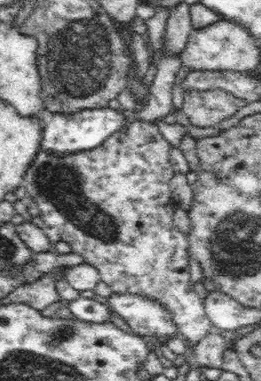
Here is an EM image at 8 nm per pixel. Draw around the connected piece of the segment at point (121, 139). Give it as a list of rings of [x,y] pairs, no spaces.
[[[134,120],[134,122],[122,127],[119,133],[114,133],[110,138],[107,138],[99,147],[89,151],[75,152],[66,156],[55,156],[51,152],[40,151],[35,156],[35,161],[31,164],[31,167],[28,167],[22,186],[27,190],[26,196],[33,200],[33,203],[37,203],[37,207],[41,209],[41,220],[45,223],[42,230],[51,243],[65,241],[71,247],[71,254],[79,255],[80,258],[83,258],[83,262],[97,269],[101,274],[100,280],[111,287],[113,294],[137,294],[159,303],[172,315],[178,331],[183,333],[181,338],[184,341],[191,341],[191,343],[196,344],[199,339],[205,338],[206,334],[210,333],[212,324],[205,312],[201,290],[191,284],[189,280],[189,258],[191,256],[188,253],[188,238],[173,225],[173,210],[176,205],[171,195],[170,182],[175,173],[171,166],[169,149],[171,149],[170,143],[162,136],[160,129],[155,124],[145,120]]]

